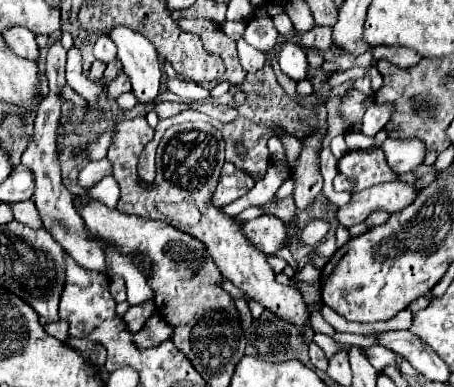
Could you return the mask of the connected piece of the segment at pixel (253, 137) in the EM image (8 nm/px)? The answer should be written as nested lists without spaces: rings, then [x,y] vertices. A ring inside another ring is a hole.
[[[237,115],[231,123],[221,123],[221,131],[223,131],[225,145],[227,145],[227,157],[225,159],[239,169],[247,169],[247,173],[251,173],[251,177],[255,177],[255,181],[265,177],[269,161],[271,161],[267,141],[273,137],[273,127],[265,127],[265,125],[253,123],[247,117]],[[239,141],[247,149],[245,159],[241,159],[237,155],[235,145]]]

